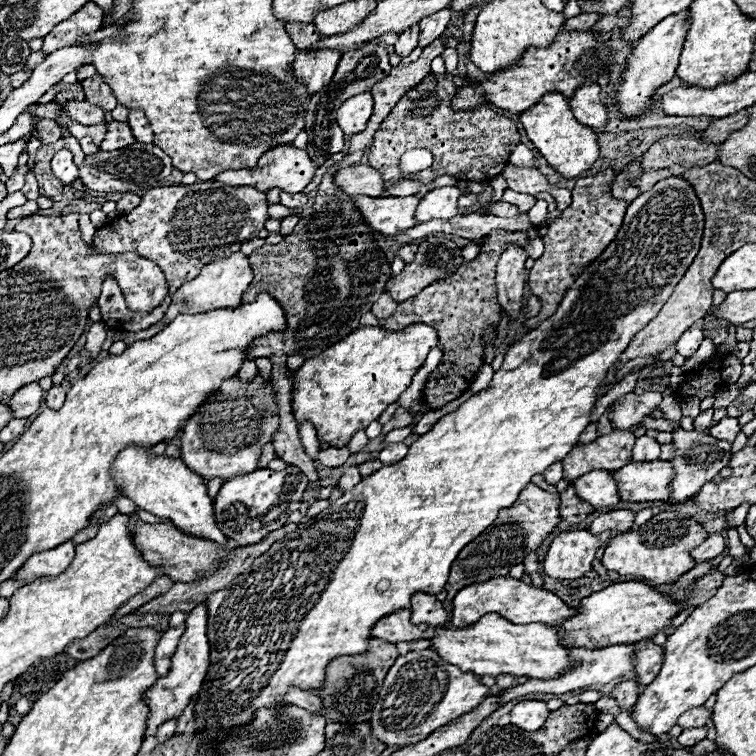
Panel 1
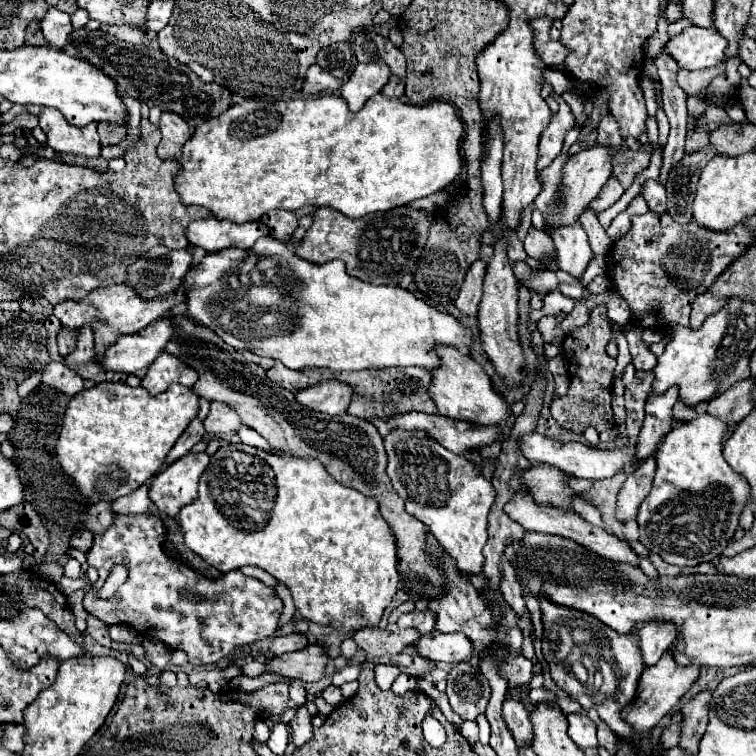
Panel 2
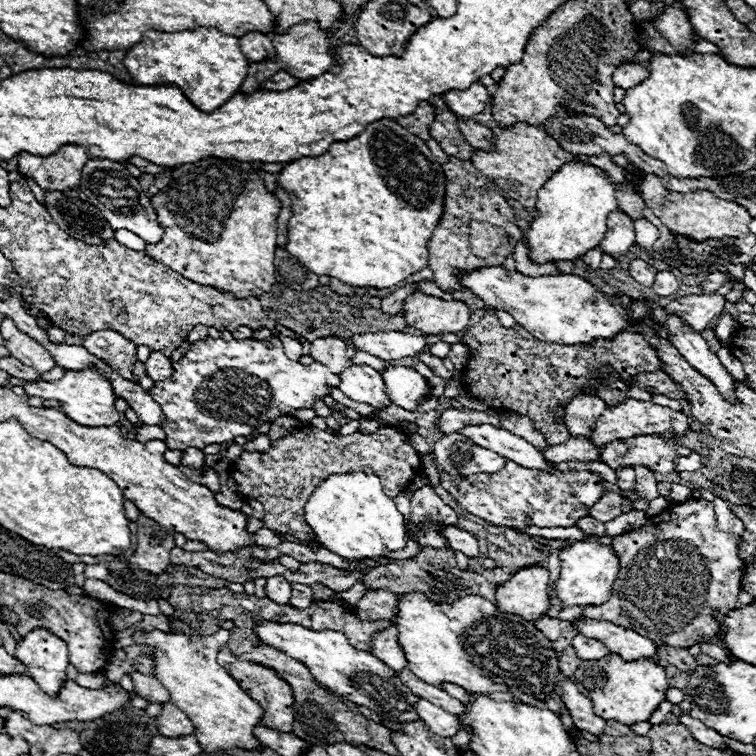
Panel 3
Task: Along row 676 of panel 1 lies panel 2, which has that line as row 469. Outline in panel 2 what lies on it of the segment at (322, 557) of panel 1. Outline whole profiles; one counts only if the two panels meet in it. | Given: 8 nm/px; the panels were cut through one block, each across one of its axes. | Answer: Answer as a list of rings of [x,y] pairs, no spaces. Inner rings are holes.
[[[220,448],[200,476],[198,498],[180,510],[178,522],[184,530],[184,544],[204,562],[222,574],[242,566],[266,570],[292,592],[302,618],[342,634],[378,626],[398,590],[396,540],[380,516],[378,502],[336,482],[312,458],[278,458],[258,448],[252,452]]]

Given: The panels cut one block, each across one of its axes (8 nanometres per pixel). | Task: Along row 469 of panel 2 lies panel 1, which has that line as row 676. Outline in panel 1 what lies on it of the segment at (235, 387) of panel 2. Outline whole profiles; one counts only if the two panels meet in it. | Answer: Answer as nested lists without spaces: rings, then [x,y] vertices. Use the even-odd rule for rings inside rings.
[[[368,638],[368,650],[362,654],[332,658],[326,666],[326,678],[318,690],[322,706],[326,708],[324,718],[332,722],[368,722],[372,716],[372,706],[378,702],[382,682],[396,658],[396,646],[380,638]]]

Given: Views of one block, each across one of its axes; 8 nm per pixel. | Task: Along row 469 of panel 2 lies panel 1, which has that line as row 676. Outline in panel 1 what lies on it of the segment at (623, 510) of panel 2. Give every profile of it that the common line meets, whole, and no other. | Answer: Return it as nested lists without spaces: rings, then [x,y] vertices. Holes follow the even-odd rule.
[[[648,642],[638,650],[638,654],[636,654],[636,680],[642,686],[650,684],[656,678],[656,674],[660,672],[662,654],[664,654],[662,646],[658,646],[654,642]]]

